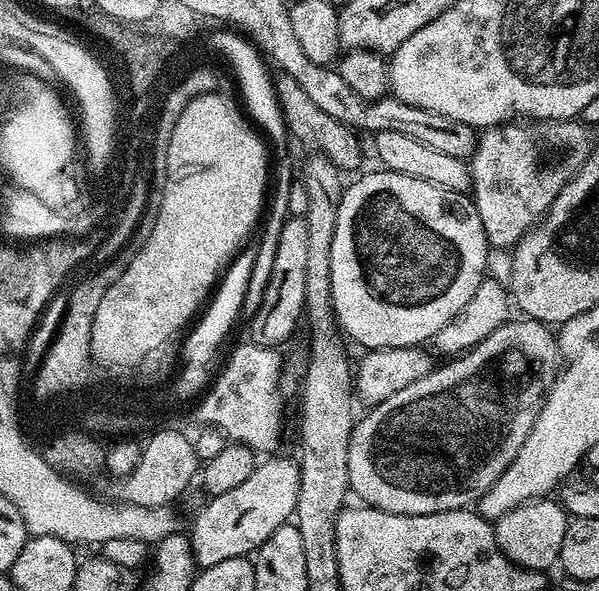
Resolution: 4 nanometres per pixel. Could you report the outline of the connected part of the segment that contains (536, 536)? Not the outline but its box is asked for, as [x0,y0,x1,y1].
[495,497,570,572]

